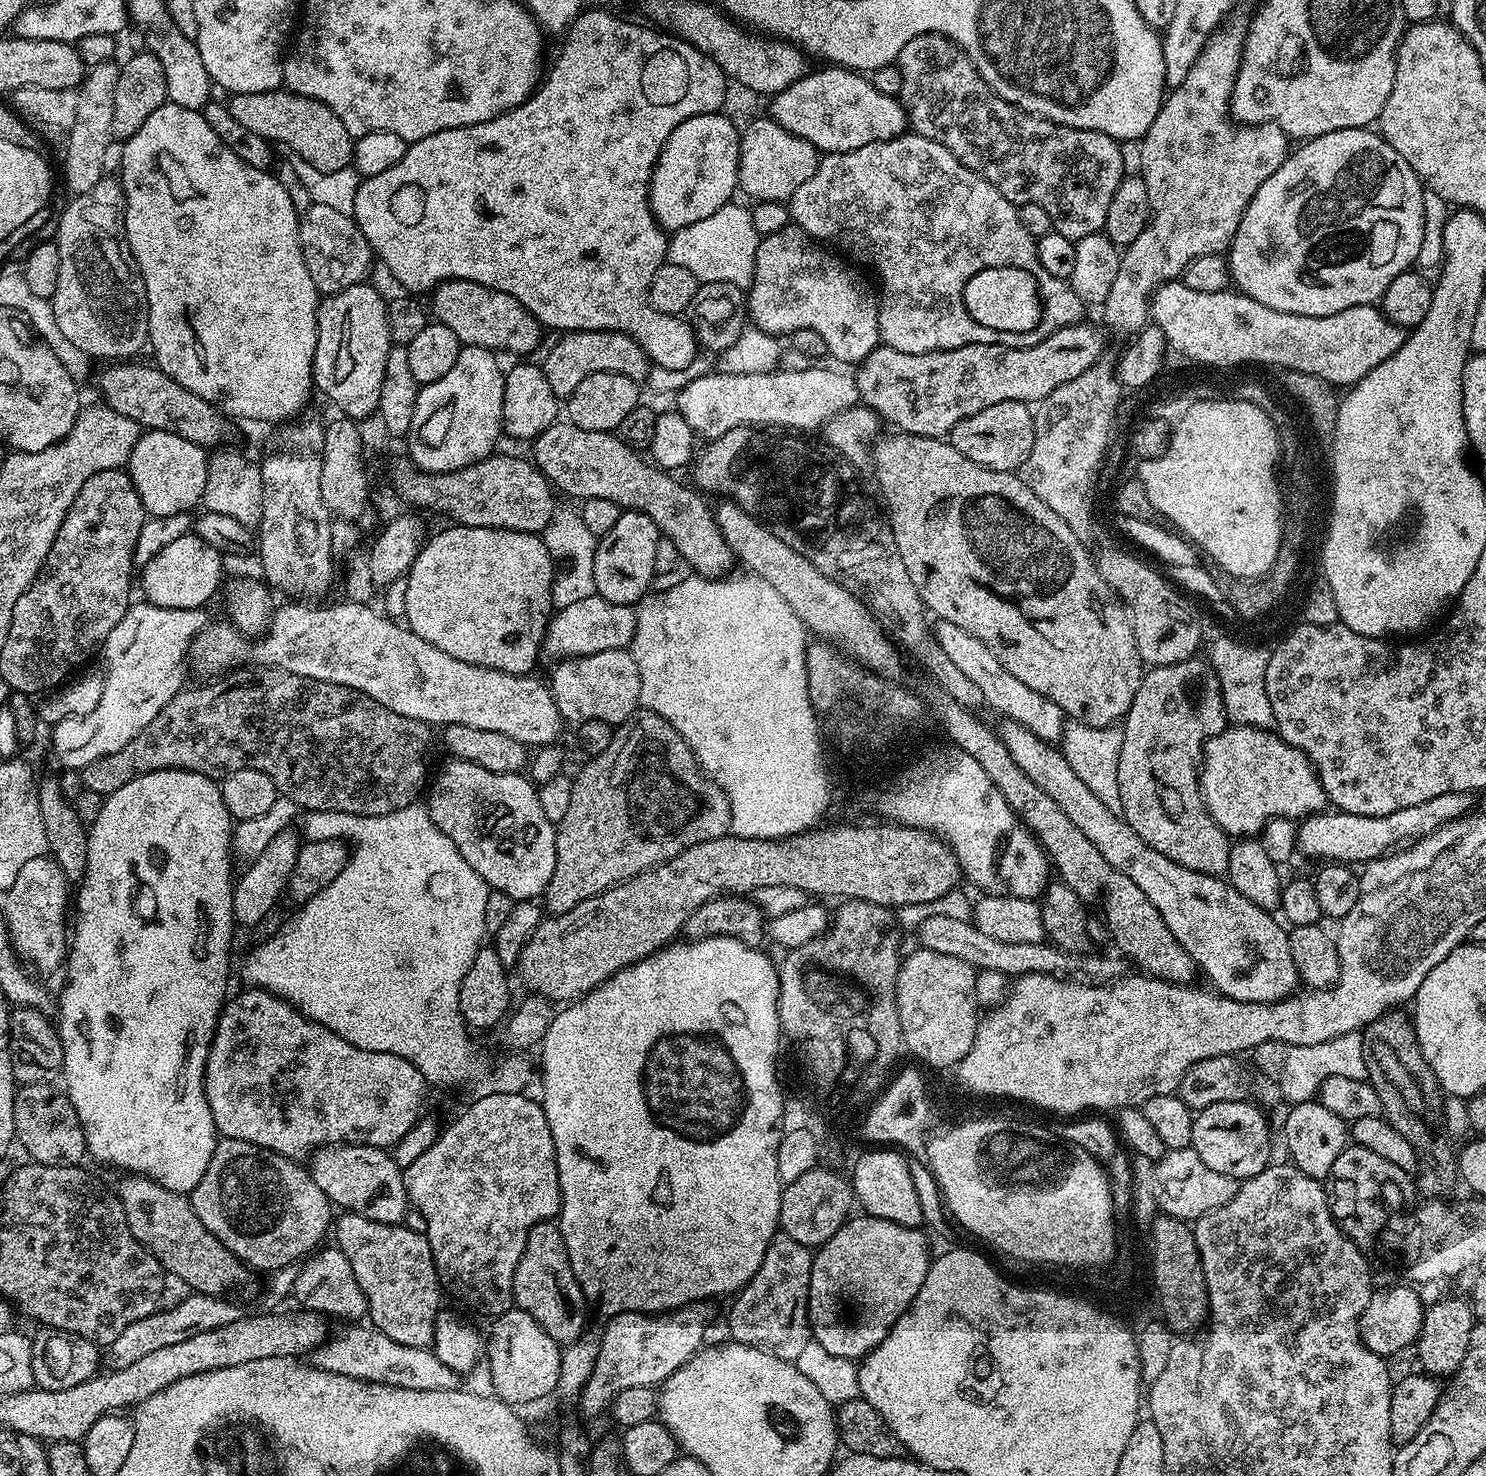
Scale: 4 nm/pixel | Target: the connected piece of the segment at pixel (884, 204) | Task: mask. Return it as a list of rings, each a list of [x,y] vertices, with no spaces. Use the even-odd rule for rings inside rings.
[[[905,134],[893,140],[870,142],[870,146],[858,146],[858,150],[821,155],[818,170],[794,190],[790,220],[821,245],[831,246],[853,261],[861,260],[876,271],[880,279],[878,326],[883,347],[902,350],[902,354],[926,354],[975,344],[1011,348],[1036,344],[1024,332],[1004,336],[1002,330],[990,330],[974,322],[966,310],[964,287],[978,270],[1006,266],[1010,254],[1020,256],[1022,252],[1036,250],[1036,246],[1030,246],[1034,237],[1026,234],[1022,222],[1018,222],[1017,205],[986,182],[986,178],[962,166],[946,146],[925,136]]]

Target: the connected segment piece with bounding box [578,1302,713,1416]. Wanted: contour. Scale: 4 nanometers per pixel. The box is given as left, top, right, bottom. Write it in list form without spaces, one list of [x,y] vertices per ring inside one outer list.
[[[697,1302],[659,1314],[623,1312],[614,1317],[604,1328],[598,1360],[578,1397],[581,1410],[588,1416],[596,1416],[611,1405],[617,1392],[630,1390],[630,1386],[656,1388],[663,1384],[674,1370],[700,1351],[712,1320],[712,1306],[708,1302]]]

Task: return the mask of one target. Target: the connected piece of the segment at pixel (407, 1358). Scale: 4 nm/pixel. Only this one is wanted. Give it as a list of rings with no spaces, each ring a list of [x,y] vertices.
[[[348,1326],[345,1332],[333,1335],[311,1353],[311,1363],[317,1368],[355,1380],[369,1380],[372,1384],[402,1386],[406,1390],[454,1390],[460,1388],[461,1373],[439,1360],[432,1348],[402,1346],[394,1338],[386,1338],[371,1326]]]

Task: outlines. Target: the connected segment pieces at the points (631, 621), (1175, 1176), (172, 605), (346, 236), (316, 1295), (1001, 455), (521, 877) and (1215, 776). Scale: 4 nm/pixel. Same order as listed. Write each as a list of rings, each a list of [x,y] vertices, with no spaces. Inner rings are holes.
[[[593,595],[559,609],[549,619],[548,627],[544,629],[542,652],[545,657],[555,658],[619,652],[631,645],[635,633],[636,608],[633,605],[606,602],[606,598]]]
[[[1193,1148],[1168,1150],[1156,1165],[1156,1203],[1159,1211],[1166,1216],[1179,1220],[1195,1222],[1201,1216],[1210,1214],[1210,1210],[1218,1210],[1218,1206],[1226,1206],[1230,1198],[1239,1190],[1241,1181],[1230,1178],[1230,1174],[1218,1174],[1218,1170],[1210,1170]]]
[[[189,534],[170,542],[159,554],[154,554],[148,564],[143,565],[143,599],[154,606],[166,606],[170,610],[204,608],[212,595],[219,593],[225,579],[222,553],[214,546],[206,546],[202,538]]]
[[[311,204],[300,216],[300,245],[306,270],[314,281],[317,292],[341,292],[355,284],[365,283],[368,267],[374,264],[374,253],[368,239],[351,216],[341,214],[331,206]]]
[[[338,1246],[321,1247],[311,1253],[299,1265],[296,1277],[292,1283],[291,1295],[296,1296],[296,1300],[301,1309],[309,1312],[321,1312],[329,1318],[337,1316],[344,1322],[360,1322],[367,1317],[368,1303],[366,1294],[362,1294],[362,1286],[358,1286],[358,1278],[354,1278],[354,1270],[350,1270],[350,1262],[346,1254]]]
[[[998,402],[994,406],[986,406],[986,410],[978,410],[978,414],[970,414],[970,418],[962,418],[946,439],[958,454],[966,454],[966,458],[970,458],[970,462],[978,462],[978,466],[999,472],[1016,472],[1026,458],[1030,458],[1030,450],[1034,450],[1035,433],[1034,412],[1029,405]]]
[[[451,759],[431,783],[426,803],[431,820],[458,848],[462,858],[474,867],[489,889],[506,893],[513,901],[539,899],[557,866],[555,825],[543,813],[539,789],[521,773],[488,771],[476,763]]]
[[[1235,723],[1225,727],[1223,732],[1212,736],[1204,744],[1199,770],[1200,793],[1204,796],[1204,805],[1214,822],[1218,822],[1218,826],[1232,838],[1255,837],[1272,819],[1279,816],[1296,822],[1301,818],[1315,816],[1329,807],[1326,790],[1318,778],[1316,768],[1308,761],[1308,755],[1299,752],[1275,731],[1266,728]]]

